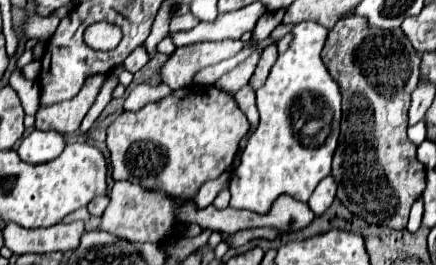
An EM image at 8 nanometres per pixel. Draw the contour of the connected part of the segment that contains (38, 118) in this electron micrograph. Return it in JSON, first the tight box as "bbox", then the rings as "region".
{"bbox":[35,74,105,134],"region":[[[97,74],[97,78],[93,76],[85,82],[81,92],[73,100],[53,104],[53,106],[39,104],[39,110],[35,114],[35,128],[37,130],[55,130],[61,134],[73,134],[79,128],[85,114],[89,112],[89,108],[93,106],[95,96],[99,94],[99,88],[103,82],[105,82],[105,76]]]}

